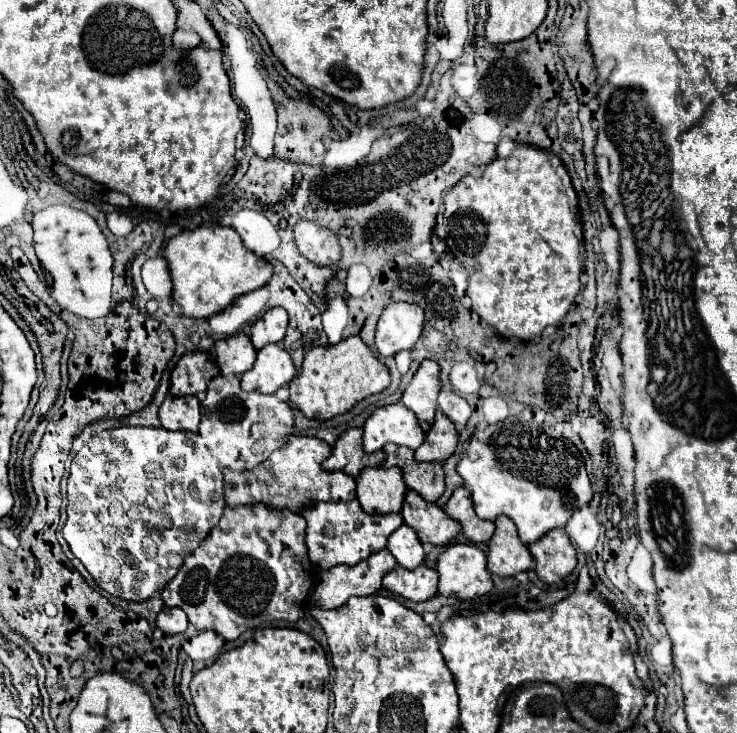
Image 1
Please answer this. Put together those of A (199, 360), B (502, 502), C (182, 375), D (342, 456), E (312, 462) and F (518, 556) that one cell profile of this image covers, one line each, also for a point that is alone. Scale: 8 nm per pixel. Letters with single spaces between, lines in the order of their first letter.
A C
B
D
E
F

